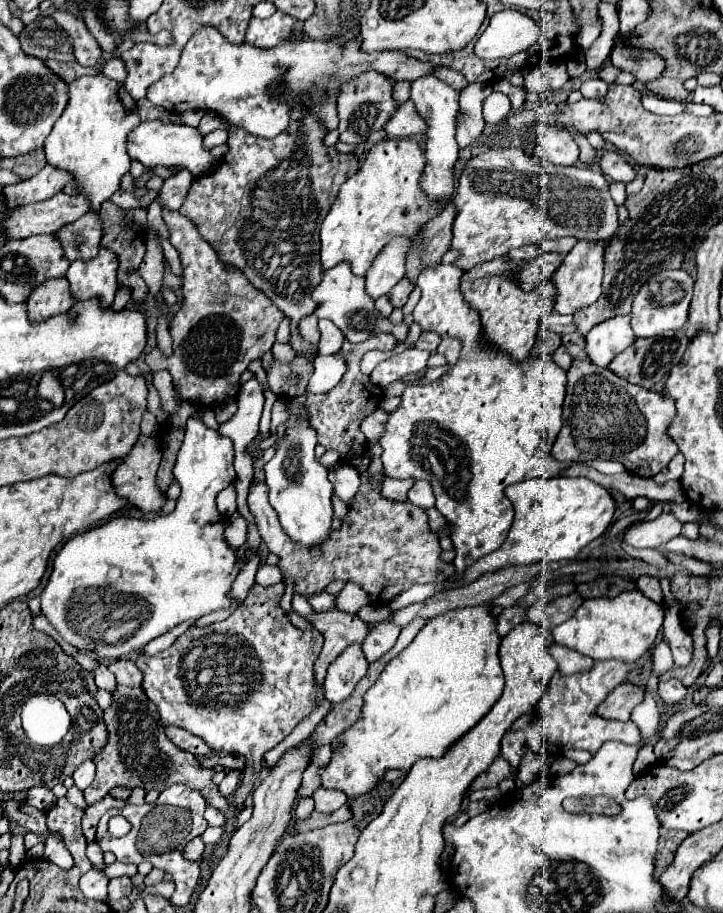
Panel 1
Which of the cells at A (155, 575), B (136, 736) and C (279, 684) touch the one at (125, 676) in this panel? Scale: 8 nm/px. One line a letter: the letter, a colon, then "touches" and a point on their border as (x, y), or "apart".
A: touches (119, 658)
B: touches (129, 686)
C: touches (140, 671)

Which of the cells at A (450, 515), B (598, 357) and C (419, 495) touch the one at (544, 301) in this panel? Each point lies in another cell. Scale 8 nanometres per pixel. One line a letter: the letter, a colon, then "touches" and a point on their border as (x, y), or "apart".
A: touches (483, 329)
B: apart
C: apart

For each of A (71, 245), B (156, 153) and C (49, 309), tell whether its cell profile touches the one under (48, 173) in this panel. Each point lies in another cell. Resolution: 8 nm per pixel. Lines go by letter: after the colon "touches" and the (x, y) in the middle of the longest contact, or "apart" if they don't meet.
A: apart
B: apart
C: apart

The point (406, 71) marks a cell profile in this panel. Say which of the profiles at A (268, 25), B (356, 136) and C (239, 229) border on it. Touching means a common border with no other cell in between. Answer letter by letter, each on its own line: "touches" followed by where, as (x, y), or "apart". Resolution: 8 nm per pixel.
A: touches (268, 47)
B: touches (351, 81)
C: touches (286, 130)

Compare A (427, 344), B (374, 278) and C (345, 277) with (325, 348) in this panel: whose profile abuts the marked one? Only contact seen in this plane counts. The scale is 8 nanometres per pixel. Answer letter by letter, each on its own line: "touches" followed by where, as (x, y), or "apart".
A: apart
B: apart
C: touches (334, 325)

